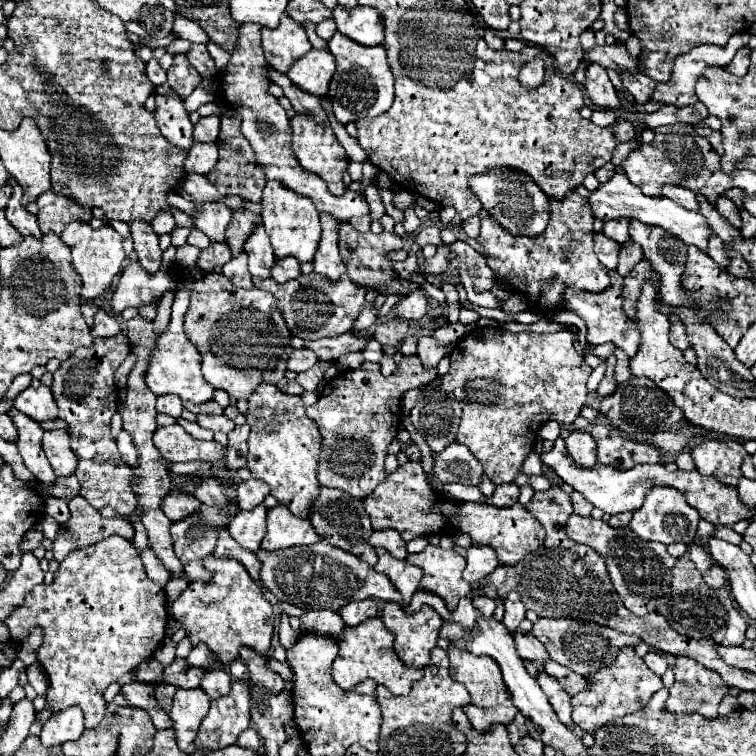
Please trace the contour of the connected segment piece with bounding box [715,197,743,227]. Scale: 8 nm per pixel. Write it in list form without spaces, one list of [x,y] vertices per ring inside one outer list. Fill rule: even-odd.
[[[719,199],[717,201],[717,211],[721,211],[721,215],[725,215],[727,219],[729,219],[729,223],[733,223],[733,227],[741,227],[741,215],[739,215],[739,207],[733,203],[733,201],[729,201],[729,199]],[[725,203],[725,205],[723,205]]]

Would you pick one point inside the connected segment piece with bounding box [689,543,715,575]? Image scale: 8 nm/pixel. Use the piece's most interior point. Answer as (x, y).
(697, 554)

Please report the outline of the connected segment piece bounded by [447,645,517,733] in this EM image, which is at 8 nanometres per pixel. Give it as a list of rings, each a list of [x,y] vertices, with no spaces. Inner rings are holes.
[[[451,645],[447,653],[449,653],[449,673],[451,673],[451,677],[455,681],[463,683],[467,687],[467,691],[471,693],[471,699],[473,699],[469,705],[463,707],[471,725],[479,733],[485,733],[495,723],[509,725],[513,721],[513,717],[517,715],[517,707],[511,701],[509,689],[505,689],[505,681],[501,677],[501,669],[497,667],[497,663],[493,663],[493,659],[489,659],[489,657],[475,657],[469,651],[461,649],[459,645]]]

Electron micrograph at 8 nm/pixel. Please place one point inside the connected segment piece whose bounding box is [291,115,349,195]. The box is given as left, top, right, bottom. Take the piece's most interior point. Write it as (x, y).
(318, 150)

